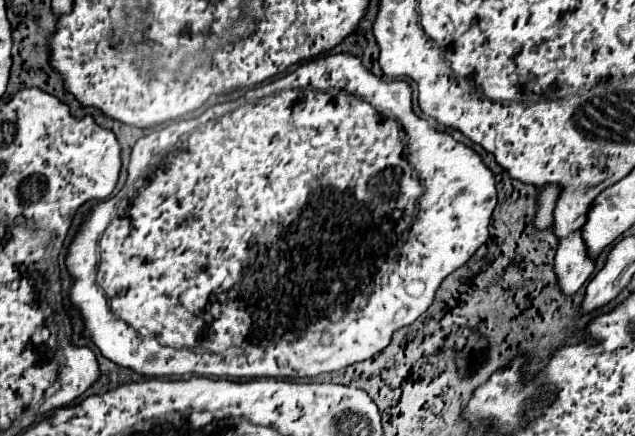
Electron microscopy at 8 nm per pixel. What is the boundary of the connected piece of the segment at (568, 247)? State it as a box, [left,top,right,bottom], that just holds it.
[553,231,595,293]

